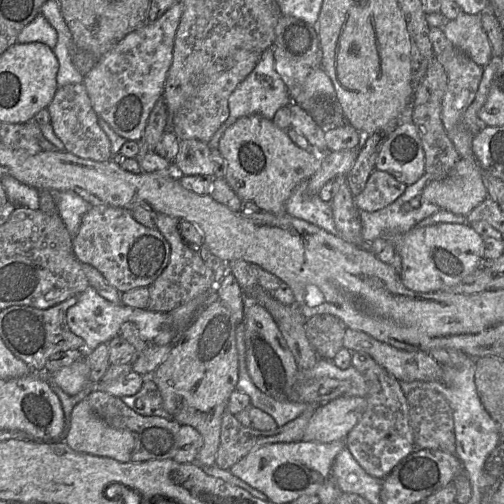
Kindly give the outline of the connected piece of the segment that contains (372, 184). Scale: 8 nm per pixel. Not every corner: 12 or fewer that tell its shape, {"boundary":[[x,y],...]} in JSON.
{"boundary":[[375,169],[355,196],[360,210],[375,212],[392,204],[407,185]]}

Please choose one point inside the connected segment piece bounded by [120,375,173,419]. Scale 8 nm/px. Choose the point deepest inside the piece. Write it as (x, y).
(147, 401)

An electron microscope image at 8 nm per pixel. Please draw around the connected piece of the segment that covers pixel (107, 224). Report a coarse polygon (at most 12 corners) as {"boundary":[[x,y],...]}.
{"boundary":[[91,206],[80,263],[123,293],[163,272],[170,244],[131,211]]}

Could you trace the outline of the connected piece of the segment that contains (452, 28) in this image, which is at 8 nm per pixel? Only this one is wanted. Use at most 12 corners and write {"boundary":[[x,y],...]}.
{"boundary":[[461,13],[442,29],[484,67],[494,57],[480,14]]}

